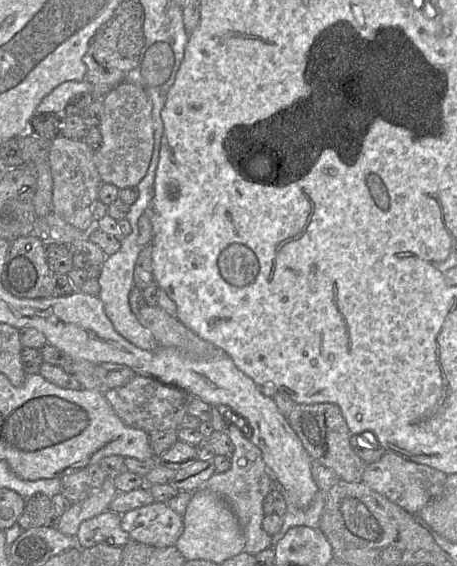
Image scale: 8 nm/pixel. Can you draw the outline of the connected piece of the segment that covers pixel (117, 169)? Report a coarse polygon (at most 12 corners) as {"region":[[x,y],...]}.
{"region":[[123,81],[102,99],[103,182],[137,187],[154,146],[152,103]]}

